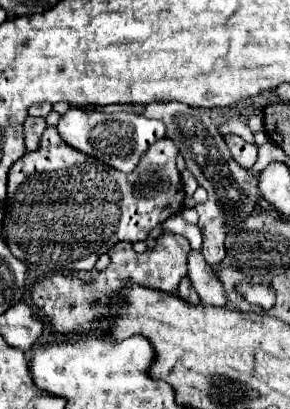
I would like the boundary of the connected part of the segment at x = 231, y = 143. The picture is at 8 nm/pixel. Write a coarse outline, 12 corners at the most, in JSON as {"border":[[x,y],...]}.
{"border":[[226,135],[232,159],[250,167],[258,147],[238,135]]}

